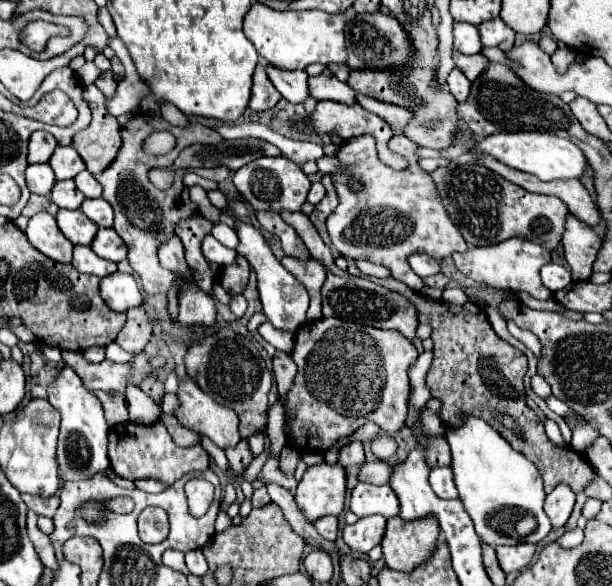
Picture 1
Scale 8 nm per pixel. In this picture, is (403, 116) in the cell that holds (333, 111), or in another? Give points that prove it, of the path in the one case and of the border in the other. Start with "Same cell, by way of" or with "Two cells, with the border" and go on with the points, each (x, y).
Two cells, with the border (355, 103), (383, 117), (392, 127), (395, 135)

